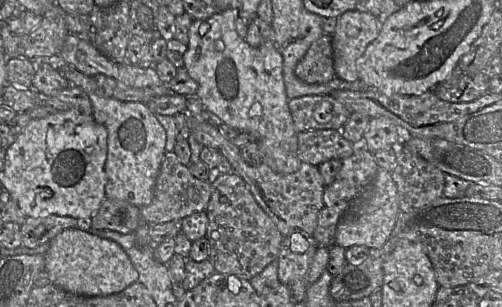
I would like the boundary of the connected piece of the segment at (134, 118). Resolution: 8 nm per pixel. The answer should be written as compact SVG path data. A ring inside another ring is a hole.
M58 56L52 60L72 85L80 87L88 95L93 107L93 118L107 129L106 198L126 201L139 208L149 205L166 153L166 131L156 115L146 103L120 101L104 95L93 77L62 61Z

